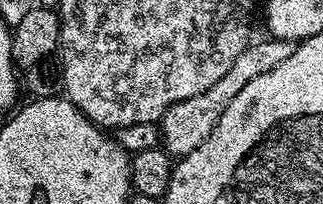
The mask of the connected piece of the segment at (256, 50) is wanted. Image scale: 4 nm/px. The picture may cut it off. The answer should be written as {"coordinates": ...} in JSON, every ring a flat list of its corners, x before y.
{"coordinates":[[264,37,261,43,256,42,249,42,248,47,242,53,238,53,238,61,234,61,234,65,230,65,230,69,226,69,226,73,222,73,222,77,214,81,214,85,210,85,210,89,186,101,178,101,166,112,158,126,162,136,162,146,169,155,179,157,194,153,194,149,198,149,198,145,202,145,202,141,210,137,226,105,230,105,230,101,234,101,234,97,238,97,238,93,242,93,244,86,254,81,254,77,262,77,262,73,274,69,274,65,282,65,282,61,290,57,293,48,293,44,287,39]]}

